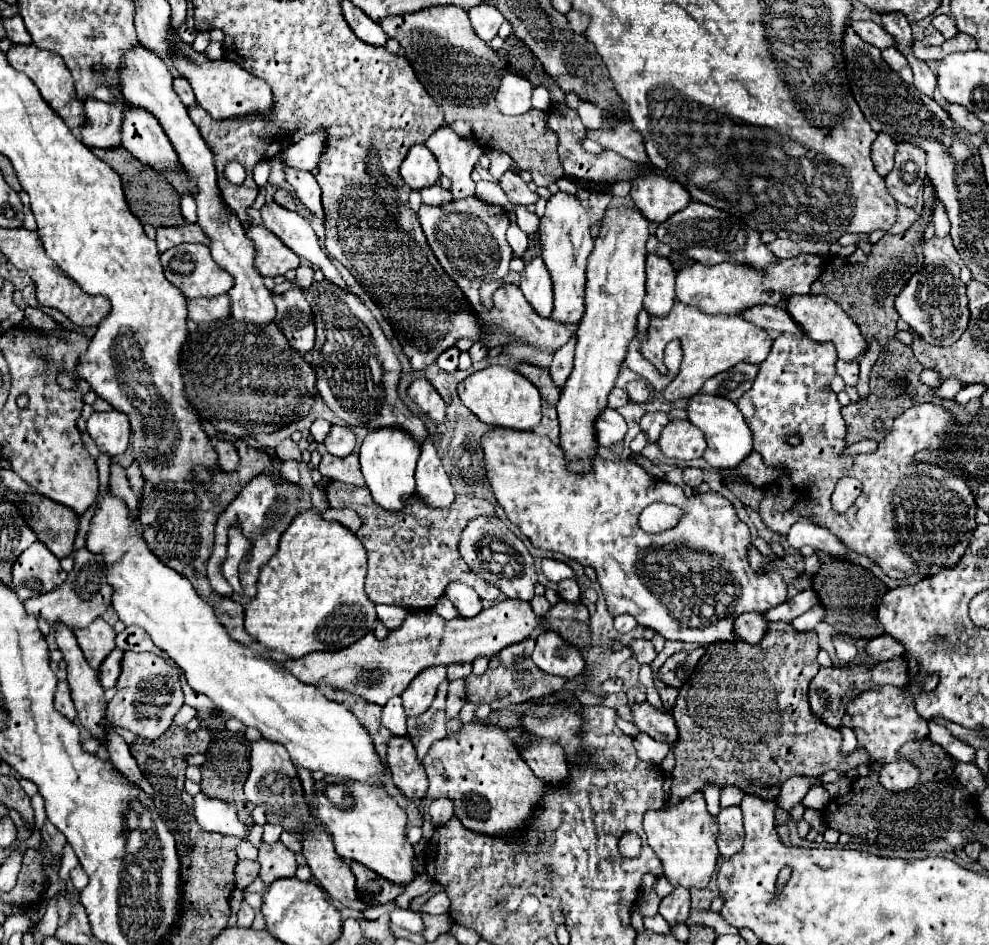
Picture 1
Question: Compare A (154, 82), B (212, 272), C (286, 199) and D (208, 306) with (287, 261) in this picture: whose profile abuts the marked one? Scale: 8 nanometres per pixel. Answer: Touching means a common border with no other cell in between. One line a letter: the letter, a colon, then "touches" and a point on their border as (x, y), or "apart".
A: touches (255, 253)
B: apart
C: apart
D: apart

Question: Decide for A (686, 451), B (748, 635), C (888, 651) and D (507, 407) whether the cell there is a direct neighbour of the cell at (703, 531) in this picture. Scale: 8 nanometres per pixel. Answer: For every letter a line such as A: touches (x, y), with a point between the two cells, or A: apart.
A: apart
B: touches (738, 616)
C: apart
D: touches (515, 429)

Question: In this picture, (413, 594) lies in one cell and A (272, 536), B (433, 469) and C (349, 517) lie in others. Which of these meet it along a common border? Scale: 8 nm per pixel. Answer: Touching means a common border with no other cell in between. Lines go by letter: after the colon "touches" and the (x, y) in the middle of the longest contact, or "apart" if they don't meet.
A: apart
B: touches (433, 507)
C: touches (354, 511)

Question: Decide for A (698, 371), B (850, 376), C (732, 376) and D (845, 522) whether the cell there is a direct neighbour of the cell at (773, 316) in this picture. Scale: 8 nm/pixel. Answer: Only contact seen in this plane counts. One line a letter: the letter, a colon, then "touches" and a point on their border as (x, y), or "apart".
A: touches (754, 323)
B: apart
C: apart
D: touches (793, 334)

